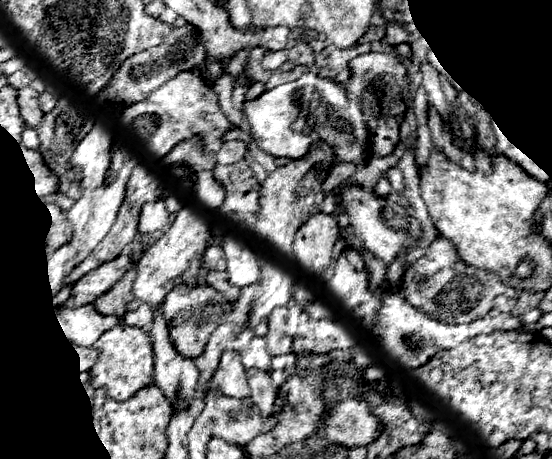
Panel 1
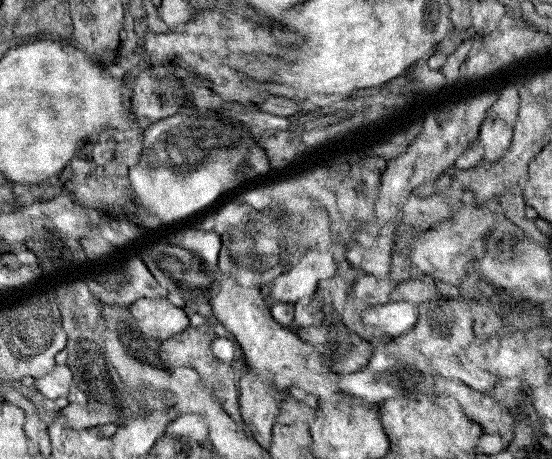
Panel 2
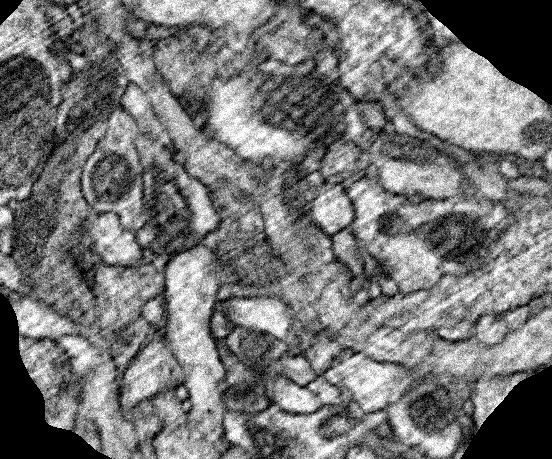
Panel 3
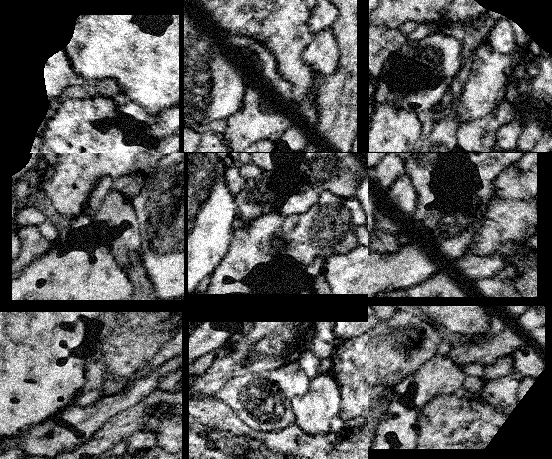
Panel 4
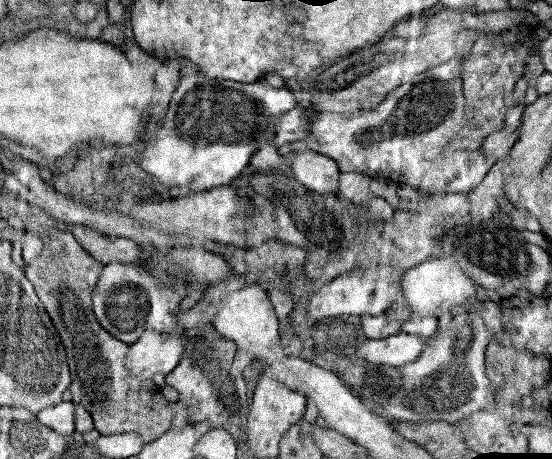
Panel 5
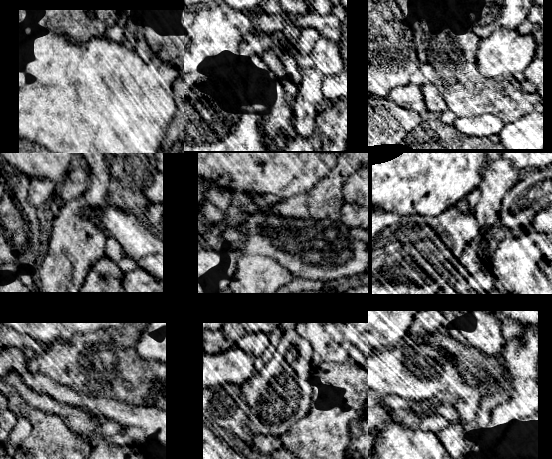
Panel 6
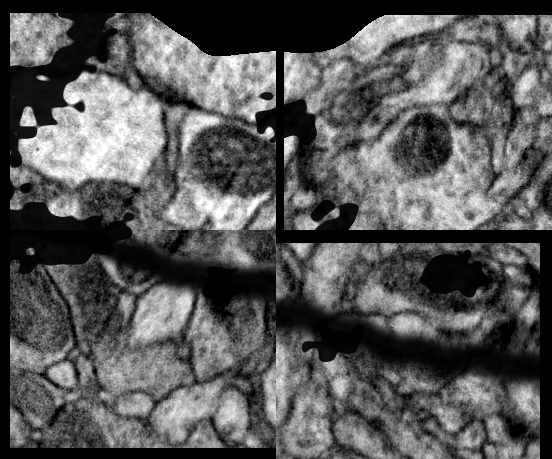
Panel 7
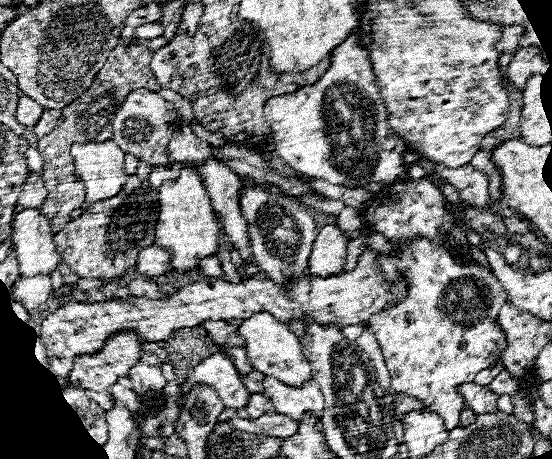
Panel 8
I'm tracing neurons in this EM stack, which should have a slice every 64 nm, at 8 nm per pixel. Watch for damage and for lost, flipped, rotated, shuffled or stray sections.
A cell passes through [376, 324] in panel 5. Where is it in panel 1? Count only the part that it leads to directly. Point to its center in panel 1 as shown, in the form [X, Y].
[254, 355]

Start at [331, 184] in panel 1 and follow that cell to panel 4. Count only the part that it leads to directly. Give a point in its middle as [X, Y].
[234, 179]

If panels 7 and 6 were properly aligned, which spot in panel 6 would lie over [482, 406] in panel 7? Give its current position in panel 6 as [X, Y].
[325, 446]

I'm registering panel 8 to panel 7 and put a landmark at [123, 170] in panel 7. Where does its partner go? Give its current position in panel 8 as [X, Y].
[280, 41]

